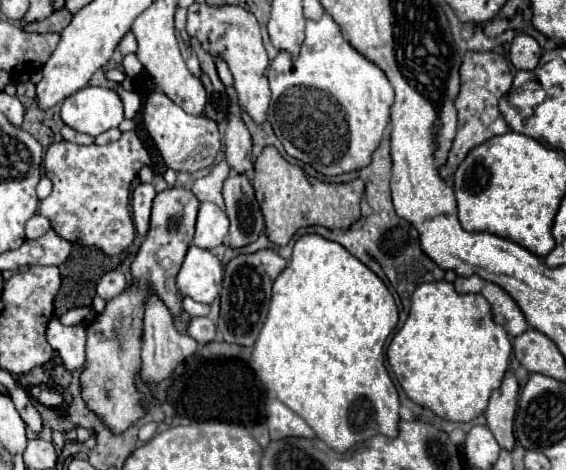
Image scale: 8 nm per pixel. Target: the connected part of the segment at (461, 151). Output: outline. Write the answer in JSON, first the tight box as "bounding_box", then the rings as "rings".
{"bounding_box":[439,51,513,181],"rings":[[[467,51],[459,69],[461,75],[461,89],[459,95],[455,99],[455,109],[459,113],[459,127],[457,127],[457,137],[453,141],[453,147],[449,151],[449,159],[443,167],[439,167],[439,175],[447,181],[453,177],[453,173],[457,171],[459,163],[467,157],[467,153],[471,149],[475,149],[477,145],[485,143],[487,139],[495,137],[495,135],[503,135],[509,131],[509,125],[505,123],[503,115],[499,113],[497,101],[501,95],[505,95],[513,83],[513,75],[509,71],[509,65],[505,61],[503,55],[487,51],[487,53],[479,53],[479,51]]]}

